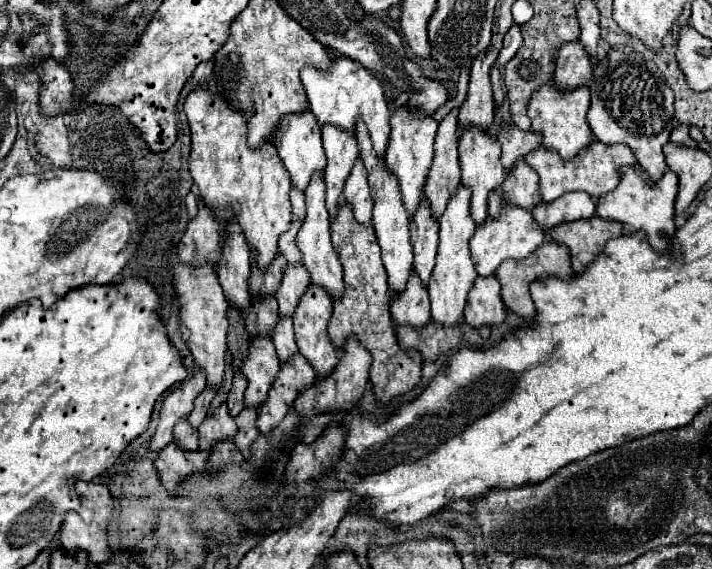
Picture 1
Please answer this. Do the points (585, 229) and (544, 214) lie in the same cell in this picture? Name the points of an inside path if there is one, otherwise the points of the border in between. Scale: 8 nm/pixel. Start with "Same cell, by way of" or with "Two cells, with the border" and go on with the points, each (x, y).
Two cells, with the border (547, 233), (563, 223), (573, 223), (573, 221), (590, 219), (596, 216)

